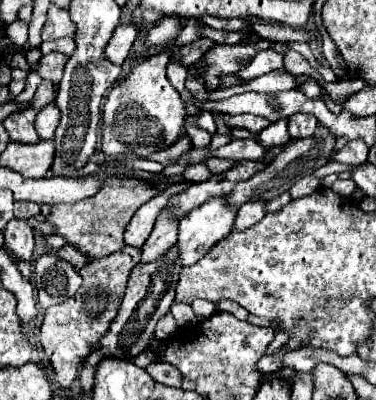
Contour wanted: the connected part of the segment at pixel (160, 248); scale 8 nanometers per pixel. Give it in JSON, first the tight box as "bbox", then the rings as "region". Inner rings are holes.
{"bbox":[139,215,177,263],"region":[[[159,215],[155,229],[151,231],[149,239],[141,247],[141,261],[139,263],[153,263],[163,257],[177,239],[177,223],[175,219],[167,219],[167,215]]]}

